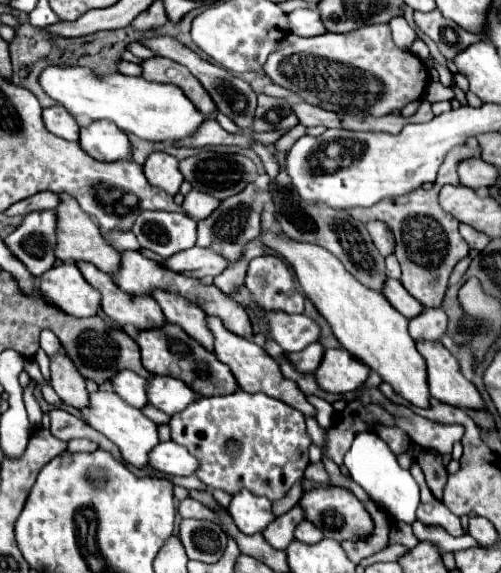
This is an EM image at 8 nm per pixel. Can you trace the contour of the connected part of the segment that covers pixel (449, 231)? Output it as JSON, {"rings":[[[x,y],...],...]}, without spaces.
{"rings":[[[459,146],[459,150],[451,150],[451,154],[447,154],[443,166],[439,168],[435,186],[431,190],[419,188],[403,198],[385,198],[383,202],[379,202],[371,208],[347,210],[353,214],[353,218],[359,218],[363,224],[369,220],[381,220],[391,228],[391,232],[395,236],[395,256],[403,270],[401,284],[425,308],[441,306],[453,266],[465,254],[469,254],[469,246],[467,246],[467,242],[463,242],[463,238],[459,236],[459,230],[457,230],[459,222],[437,204],[437,194],[443,184],[459,184],[457,164],[463,158],[471,158],[471,156],[479,156],[479,148],[469,150],[467,146]]]}

